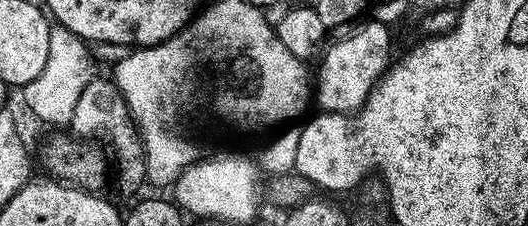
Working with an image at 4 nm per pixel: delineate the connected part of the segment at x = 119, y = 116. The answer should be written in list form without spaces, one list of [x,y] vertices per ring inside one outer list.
[[[95,77],[87,85],[87,89],[83,89],[69,127],[74,136],[86,141],[100,141],[108,148],[112,162],[113,159],[117,162],[117,187],[123,194],[133,195],[141,186],[146,186],[145,146],[141,144],[141,133],[137,130],[133,116],[129,114],[125,98],[121,96],[121,91],[112,78]]]

